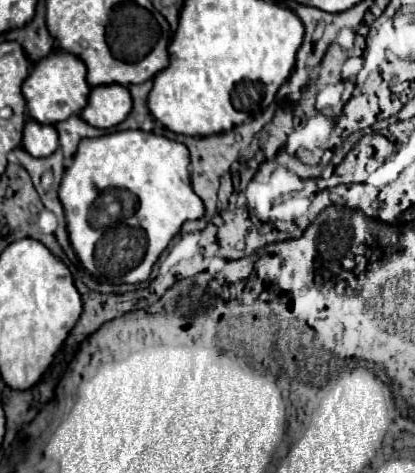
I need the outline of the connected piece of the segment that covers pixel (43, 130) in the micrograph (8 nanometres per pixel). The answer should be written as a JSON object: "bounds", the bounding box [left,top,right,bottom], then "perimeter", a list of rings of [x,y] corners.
{"bounds":[22,121,58,157],"perimeter":[[[28,121],[24,127],[22,147],[32,157],[48,157],[58,149],[58,135],[52,125],[42,125],[36,121]]]}

